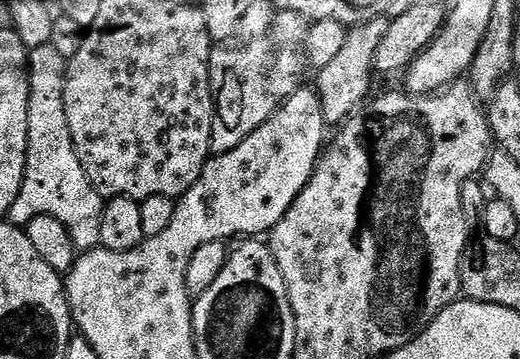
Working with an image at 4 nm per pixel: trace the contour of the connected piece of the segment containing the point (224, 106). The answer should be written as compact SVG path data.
M274 41L216 46L211 53L211 86L215 89L217 120L211 138L212 152L220 155L237 149L249 133L270 121L275 110L304 82L303 67L304 56L296 48L280 47Z

